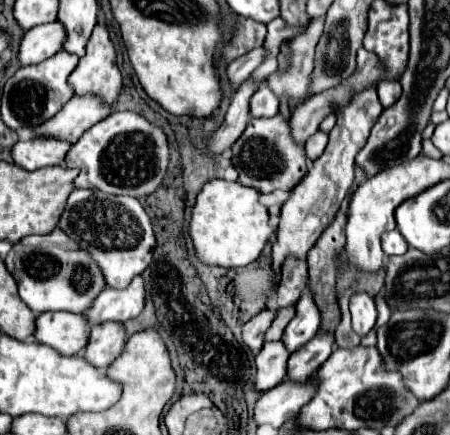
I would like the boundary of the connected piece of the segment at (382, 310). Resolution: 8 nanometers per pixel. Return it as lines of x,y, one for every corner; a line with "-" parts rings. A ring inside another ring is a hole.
377,296
375,300
377,300
377,312
379,312
379,318
377,318
377,324
375,324
375,328
381,328
381,326
385,326
385,322
389,320
389,316
391,316
391,310
389,310
389,306
385,304
385,300
383,300
381,296

